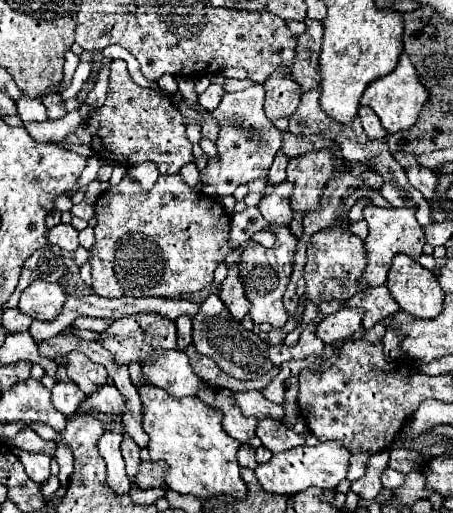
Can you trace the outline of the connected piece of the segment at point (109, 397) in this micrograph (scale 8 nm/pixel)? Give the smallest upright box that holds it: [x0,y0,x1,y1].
[75,385,125,415]

